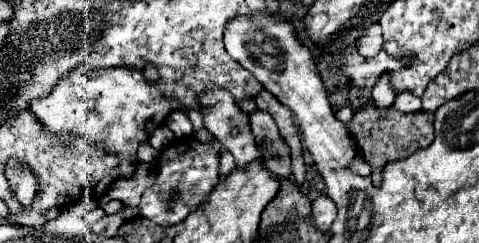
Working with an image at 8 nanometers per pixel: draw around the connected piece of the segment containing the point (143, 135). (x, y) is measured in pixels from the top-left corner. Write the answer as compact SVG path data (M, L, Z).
M87 64L67 72L45 98L33 100L29 108L55 134L87 136L103 144L119 158L121 176L129 176L135 170L137 146L147 142L171 112L169 100L165 100L159 88L145 82L139 68L91 68Z

